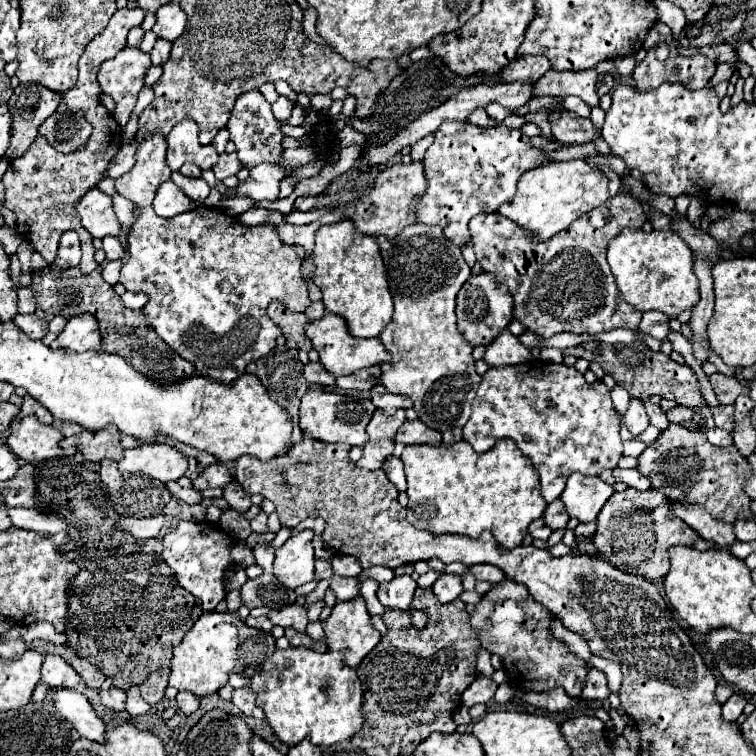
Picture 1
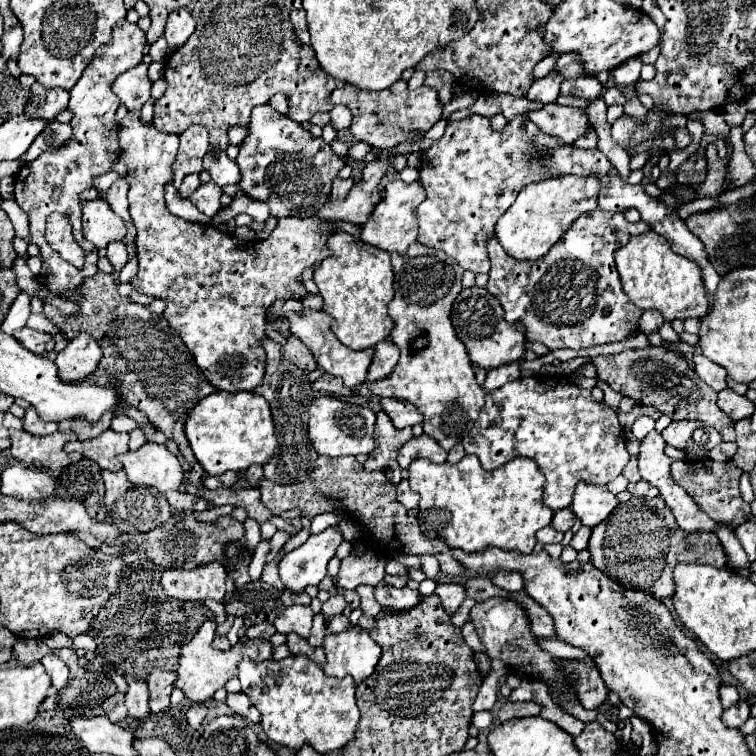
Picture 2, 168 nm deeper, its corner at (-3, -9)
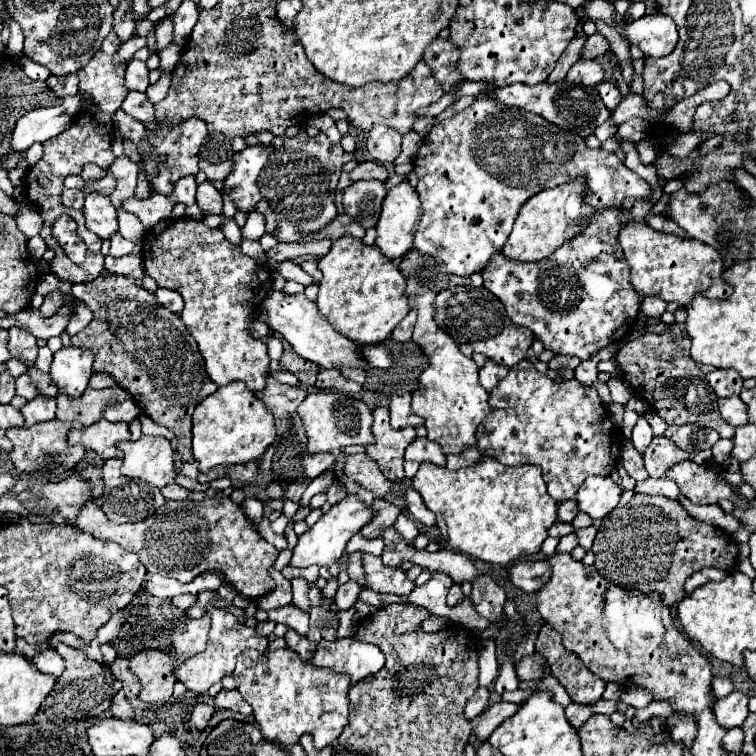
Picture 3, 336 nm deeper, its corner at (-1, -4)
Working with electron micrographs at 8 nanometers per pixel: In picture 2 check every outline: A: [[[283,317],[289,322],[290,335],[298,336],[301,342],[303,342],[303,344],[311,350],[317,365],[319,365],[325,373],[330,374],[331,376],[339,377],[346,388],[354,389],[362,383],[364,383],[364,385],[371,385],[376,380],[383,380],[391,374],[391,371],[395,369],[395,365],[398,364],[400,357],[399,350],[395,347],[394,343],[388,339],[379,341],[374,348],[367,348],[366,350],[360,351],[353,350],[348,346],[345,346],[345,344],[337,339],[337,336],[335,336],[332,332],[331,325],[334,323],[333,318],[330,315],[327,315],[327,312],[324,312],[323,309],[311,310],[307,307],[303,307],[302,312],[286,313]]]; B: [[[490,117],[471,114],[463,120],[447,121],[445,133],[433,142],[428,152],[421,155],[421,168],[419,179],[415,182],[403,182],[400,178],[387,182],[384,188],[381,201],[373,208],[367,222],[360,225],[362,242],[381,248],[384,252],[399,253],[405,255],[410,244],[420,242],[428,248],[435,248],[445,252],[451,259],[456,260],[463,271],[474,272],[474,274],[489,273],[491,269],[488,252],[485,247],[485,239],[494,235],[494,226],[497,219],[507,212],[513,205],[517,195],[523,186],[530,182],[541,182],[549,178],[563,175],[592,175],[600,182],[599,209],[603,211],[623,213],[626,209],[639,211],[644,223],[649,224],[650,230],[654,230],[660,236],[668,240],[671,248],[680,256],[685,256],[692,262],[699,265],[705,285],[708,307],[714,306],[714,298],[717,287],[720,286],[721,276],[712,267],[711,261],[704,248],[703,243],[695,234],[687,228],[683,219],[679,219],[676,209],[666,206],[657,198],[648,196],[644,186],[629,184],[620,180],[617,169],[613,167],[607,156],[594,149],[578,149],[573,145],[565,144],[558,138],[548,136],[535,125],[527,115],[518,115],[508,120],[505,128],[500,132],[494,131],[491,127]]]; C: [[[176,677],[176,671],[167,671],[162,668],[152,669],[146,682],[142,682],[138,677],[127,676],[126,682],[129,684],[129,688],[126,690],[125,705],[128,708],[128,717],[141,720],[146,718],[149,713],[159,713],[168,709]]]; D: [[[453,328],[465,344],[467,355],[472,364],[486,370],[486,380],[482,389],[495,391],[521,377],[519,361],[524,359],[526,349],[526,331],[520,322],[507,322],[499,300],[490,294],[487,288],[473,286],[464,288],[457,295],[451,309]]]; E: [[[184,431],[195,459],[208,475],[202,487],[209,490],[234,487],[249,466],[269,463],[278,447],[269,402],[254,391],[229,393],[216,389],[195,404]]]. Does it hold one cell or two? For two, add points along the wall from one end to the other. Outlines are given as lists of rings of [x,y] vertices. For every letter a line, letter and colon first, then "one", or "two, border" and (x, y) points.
A: two, border (374, 348), (374, 355), (366, 371), (364, 382)
B: two, border (418, 179), (424, 190), (425, 197), (416, 208), (416, 241)
C: two, border (146, 682), (147, 701), (150, 712)
D: two, border (518, 361), (502, 363), (498, 366), (490, 367), (486, 371)
E: two, border (240, 474), (227, 470), (208, 476)

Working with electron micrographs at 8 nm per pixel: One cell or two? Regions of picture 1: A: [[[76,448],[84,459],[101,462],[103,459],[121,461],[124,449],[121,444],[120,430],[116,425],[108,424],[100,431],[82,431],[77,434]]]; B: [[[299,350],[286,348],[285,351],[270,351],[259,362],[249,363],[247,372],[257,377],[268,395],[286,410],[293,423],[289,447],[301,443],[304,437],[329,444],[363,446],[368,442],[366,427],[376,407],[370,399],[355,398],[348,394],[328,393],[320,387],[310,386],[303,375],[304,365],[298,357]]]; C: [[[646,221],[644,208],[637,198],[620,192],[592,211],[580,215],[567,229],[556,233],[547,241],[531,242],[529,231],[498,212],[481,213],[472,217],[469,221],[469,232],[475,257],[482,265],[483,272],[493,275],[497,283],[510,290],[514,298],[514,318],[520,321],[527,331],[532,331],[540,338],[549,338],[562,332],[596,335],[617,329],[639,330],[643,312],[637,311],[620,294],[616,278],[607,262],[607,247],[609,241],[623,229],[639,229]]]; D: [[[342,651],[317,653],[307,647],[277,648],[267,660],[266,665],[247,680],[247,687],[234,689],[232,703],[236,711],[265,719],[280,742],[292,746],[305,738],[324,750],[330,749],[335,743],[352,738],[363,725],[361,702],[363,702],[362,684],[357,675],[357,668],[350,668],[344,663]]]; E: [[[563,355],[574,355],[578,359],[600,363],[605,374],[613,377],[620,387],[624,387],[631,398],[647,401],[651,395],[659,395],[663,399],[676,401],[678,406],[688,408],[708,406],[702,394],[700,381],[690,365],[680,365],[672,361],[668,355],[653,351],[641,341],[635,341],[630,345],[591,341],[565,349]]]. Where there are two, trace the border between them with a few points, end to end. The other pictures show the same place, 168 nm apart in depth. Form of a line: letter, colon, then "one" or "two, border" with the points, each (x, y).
A: one
B: two, border (311, 386), (302, 395), (298, 408), (298, 423), (304, 436)
C: one
D: two, border (247, 685), (255, 695), (255, 703), (264, 712), (265, 718)
E: one

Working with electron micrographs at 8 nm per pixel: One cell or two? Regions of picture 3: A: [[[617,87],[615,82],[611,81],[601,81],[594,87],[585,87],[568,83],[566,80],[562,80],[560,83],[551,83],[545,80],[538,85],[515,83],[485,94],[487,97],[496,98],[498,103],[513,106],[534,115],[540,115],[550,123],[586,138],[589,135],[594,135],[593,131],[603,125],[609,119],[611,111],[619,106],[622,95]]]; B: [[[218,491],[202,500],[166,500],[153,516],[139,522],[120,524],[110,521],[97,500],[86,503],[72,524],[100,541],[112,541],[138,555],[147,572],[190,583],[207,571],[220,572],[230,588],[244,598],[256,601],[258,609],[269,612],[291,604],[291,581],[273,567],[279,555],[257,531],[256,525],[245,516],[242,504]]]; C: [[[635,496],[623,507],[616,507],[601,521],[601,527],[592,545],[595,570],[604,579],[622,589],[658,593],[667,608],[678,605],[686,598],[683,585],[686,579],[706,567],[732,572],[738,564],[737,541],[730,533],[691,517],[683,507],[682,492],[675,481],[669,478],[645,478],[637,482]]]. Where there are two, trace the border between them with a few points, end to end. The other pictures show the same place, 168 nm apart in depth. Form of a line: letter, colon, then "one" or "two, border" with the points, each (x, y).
A: two, border (596, 86), (598, 95), (610, 111)
B: two, border (273, 568), (269, 570), (269, 573), (275, 586), (257, 601)
C: two, border (635, 493), (659, 494), (680, 500)

